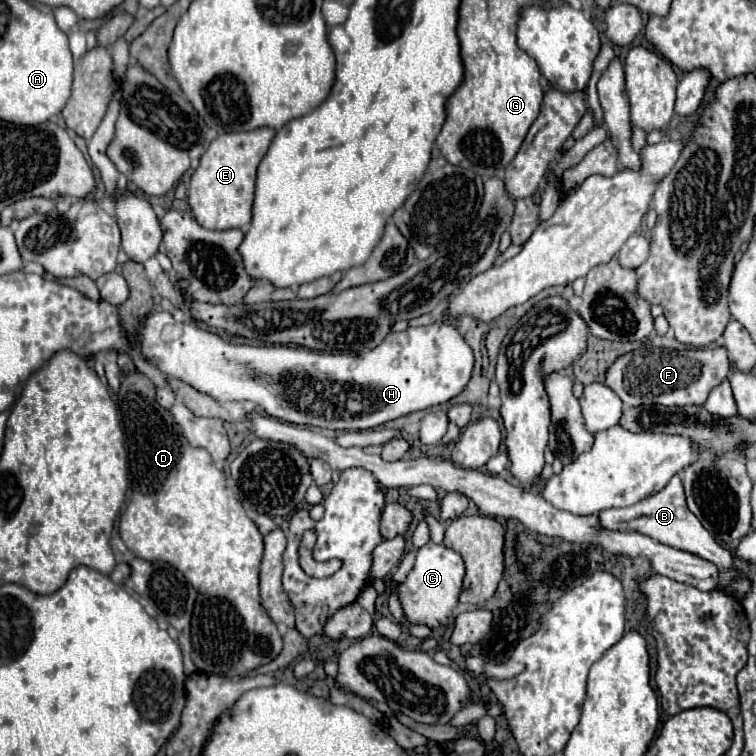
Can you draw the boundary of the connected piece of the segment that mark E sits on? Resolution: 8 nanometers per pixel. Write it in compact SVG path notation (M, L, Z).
M257 128L251 132L233 132L217 136L205 154L197 170L191 176L187 200L191 212L199 224L211 230L247 228L251 224L251 204L255 192L255 172L259 160L267 154L267 148L275 136L273 128Z

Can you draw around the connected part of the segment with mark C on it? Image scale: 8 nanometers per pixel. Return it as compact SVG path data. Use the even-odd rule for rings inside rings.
M429 540L427 544L415 550L415 564L407 574L407 578L401 584L395 584L393 580L389 580L387 592L389 594L397 592L405 618L411 624L425 624L429 628L439 628L447 624L447 618L451 618L451 612L457 606L457 596L463 584L463 572L465 568L459 552Z

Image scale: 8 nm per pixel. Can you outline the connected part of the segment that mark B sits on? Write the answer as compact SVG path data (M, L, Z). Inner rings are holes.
M673 476L671 482L657 494L637 502L637 504L631 504L631 506L625 506L625 508L609 508L609 510L601 510L597 514L599 518L599 524L601 528L605 530L621 530L621 532L641 532L641 534L647 534L651 536L653 540L661 542L661 544L667 544L671 548L677 548L677 550L683 550L683 552L689 552L689 554L695 554L703 560L709 560L717 566L719 570L719 584L717 584L717 590L729 594L729 596L735 596L735 598L741 598L735 594L735 590L731 588L731 582L737 580L737 570L733 566L733 556L719 544L715 542L715 538L699 524L697 516L689 512L687 504L685 504L685 494L683 494L683 484L681 484L681 478L679 476Z

